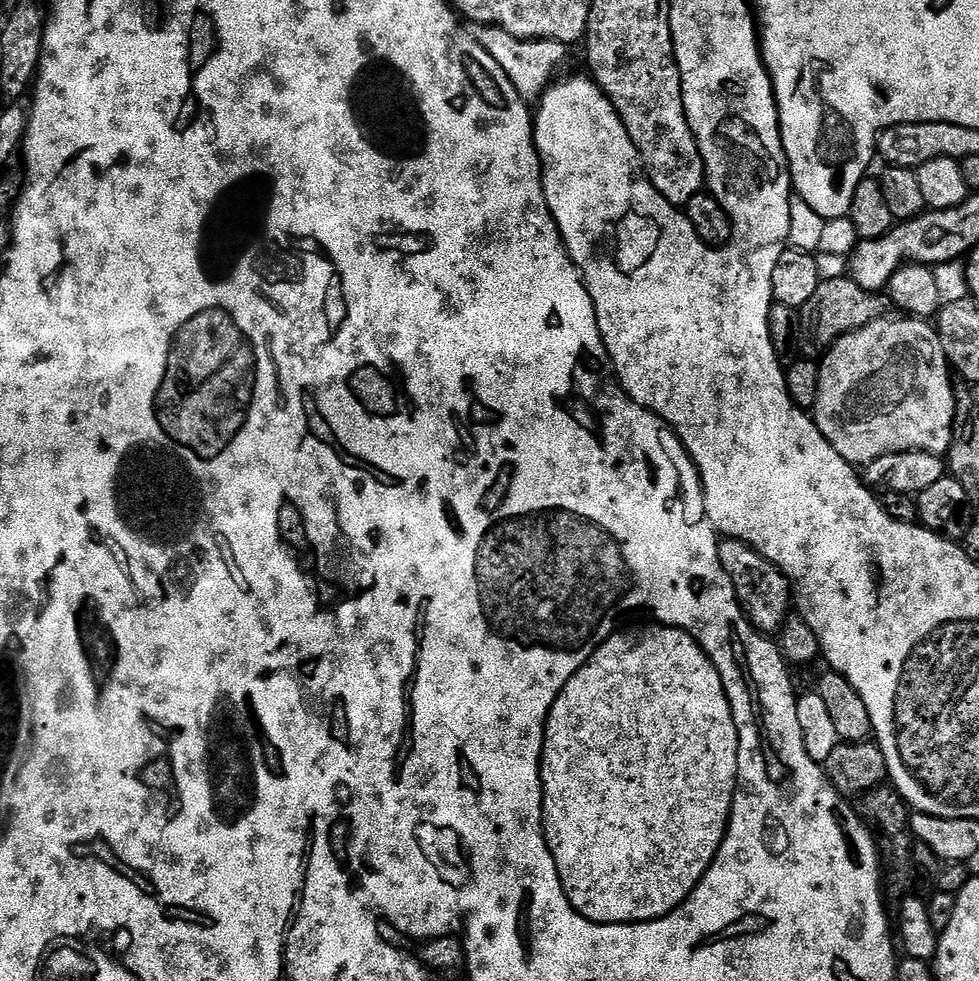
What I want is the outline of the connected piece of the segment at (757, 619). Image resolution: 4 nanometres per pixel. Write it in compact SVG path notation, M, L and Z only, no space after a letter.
M724 538L719 541L719 546L718 558L722 562L722 570L726 570L748 621L759 632L779 633L794 608L792 581L784 577L782 570L774 566L774 562L762 558L762 554L758 554L758 550L754 550L746 542Z

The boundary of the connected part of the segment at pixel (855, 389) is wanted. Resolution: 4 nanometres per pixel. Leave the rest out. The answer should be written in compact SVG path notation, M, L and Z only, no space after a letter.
M887 316L880 320L867 323L866 326L856 328L847 332L825 351L826 356L819 361L818 395L815 398L815 406L812 409L812 416L816 424L820 426L820 433L830 442L834 450L845 460L855 467L867 466L874 458L880 458L884 454L912 452L914 449L923 452L933 452L935 456L944 456L948 448L952 445L952 423L956 413L956 394L954 391L954 380L948 377L950 373L950 360L946 355L943 340L939 331L922 318L909 316Z

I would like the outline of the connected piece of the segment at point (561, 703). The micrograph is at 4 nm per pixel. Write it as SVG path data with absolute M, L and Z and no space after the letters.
M655 622L645 625L645 628L625 627L602 642L582 670L566 682L554 706L544 712L544 724L540 724L540 756L536 756L536 780L540 780L540 840L544 840L544 852L548 852L552 868L556 868L556 884L560 884L564 904L572 908L572 916L580 916L592 928L648 928L648 924L672 920L700 892L700 884L708 880L708 872L716 868L716 860L720 860L720 852L724 852L724 844L732 836L732 816L736 816L736 796L740 796L740 720L736 720L736 712L730 706L714 662L710 662L690 633Z

